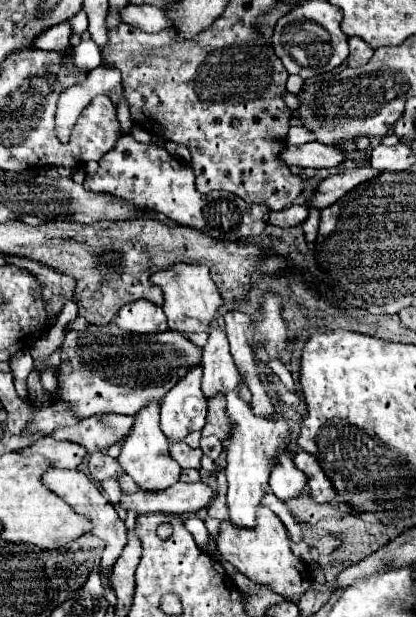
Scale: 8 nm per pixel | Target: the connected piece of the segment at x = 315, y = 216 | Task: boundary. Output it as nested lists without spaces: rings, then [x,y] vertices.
[[[310,210],[308,220],[302,224],[302,230],[304,230],[304,236],[306,236],[306,242],[308,242],[308,244],[312,244],[312,242],[316,240],[318,222],[320,222],[320,210]]]

